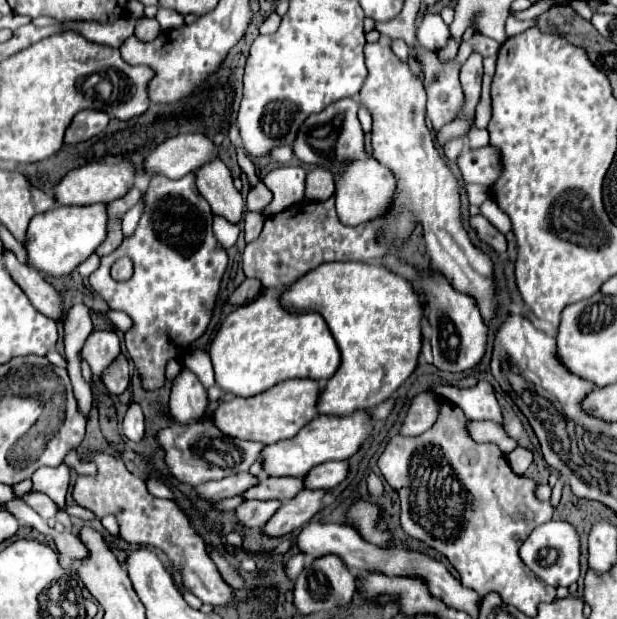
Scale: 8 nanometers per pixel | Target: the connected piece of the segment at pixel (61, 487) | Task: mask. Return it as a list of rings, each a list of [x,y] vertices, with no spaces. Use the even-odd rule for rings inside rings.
[[[62,463],[58,467],[40,467],[32,475],[32,483],[34,483],[32,485],[34,491],[46,493],[58,505],[60,511],[58,511],[56,519],[66,529],[71,530],[70,518],[64,511],[64,507],[66,507],[66,493],[68,493],[68,487],[70,487],[70,465]]]

